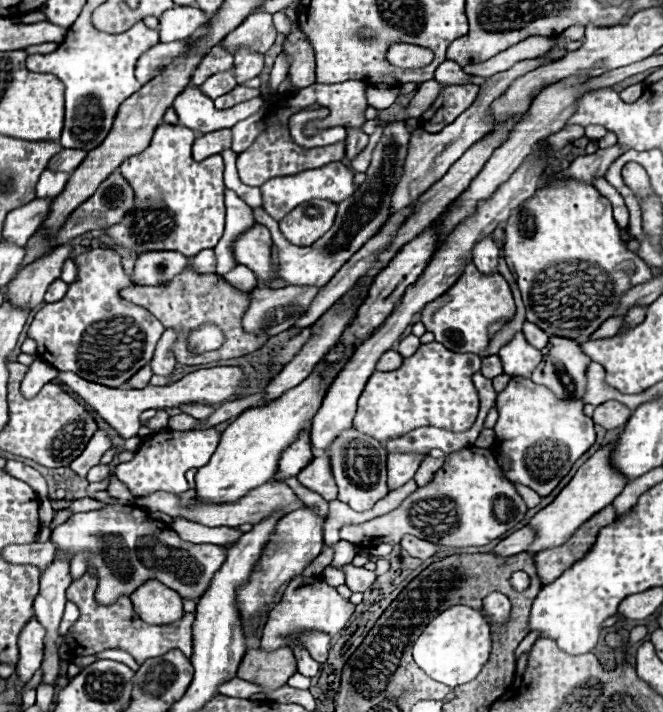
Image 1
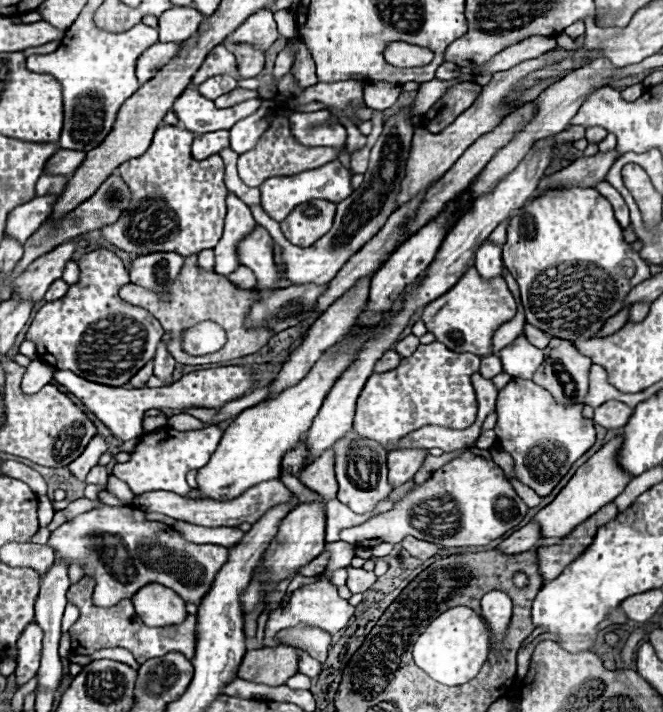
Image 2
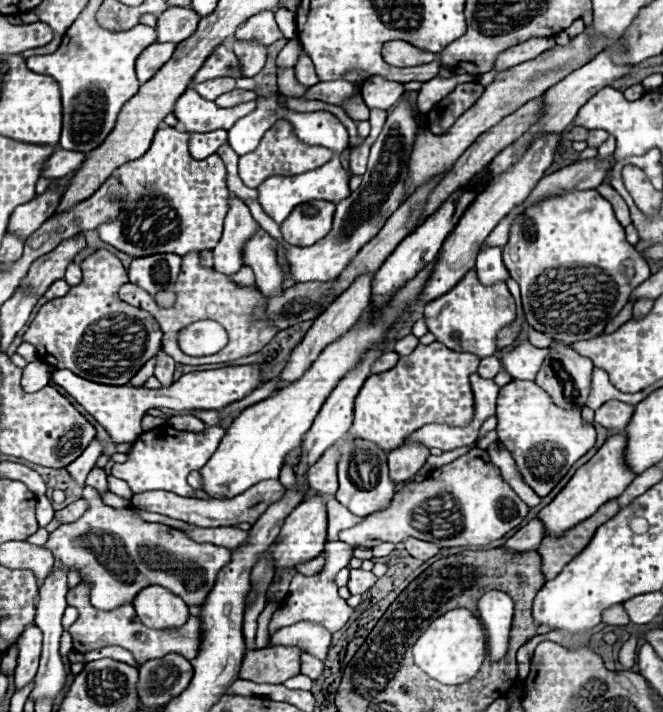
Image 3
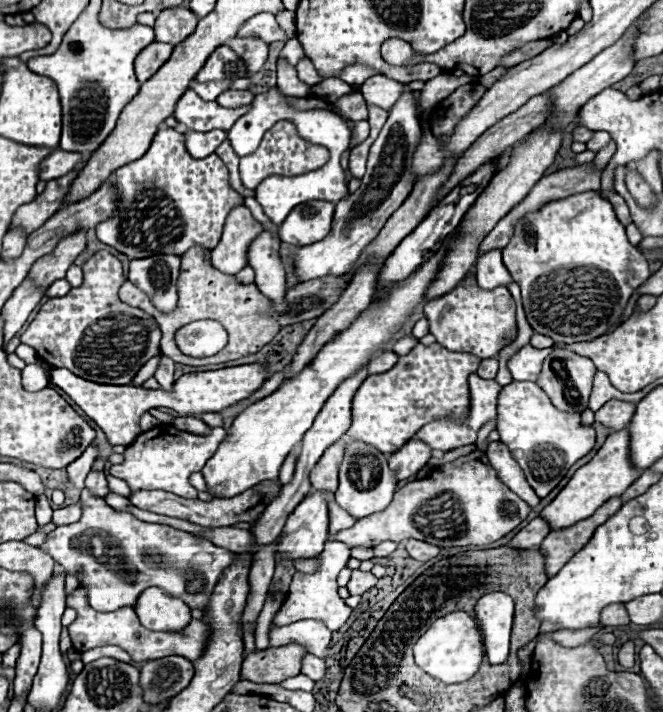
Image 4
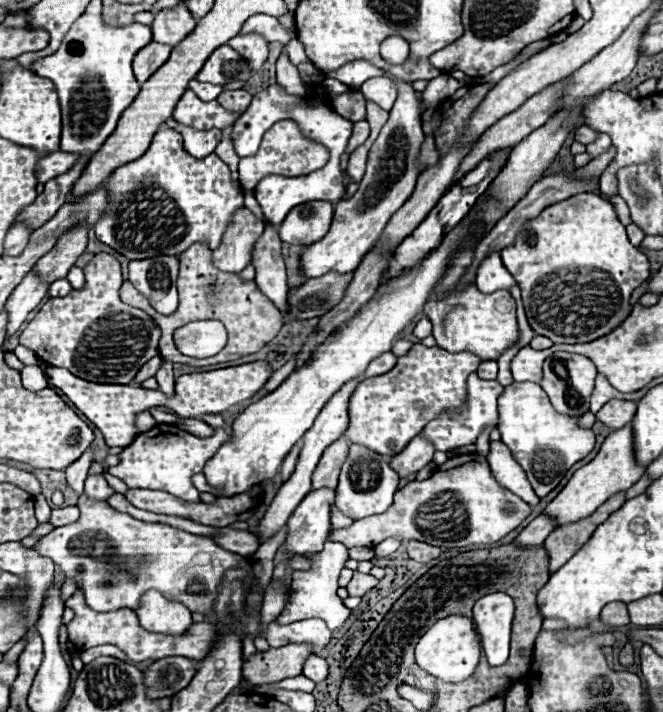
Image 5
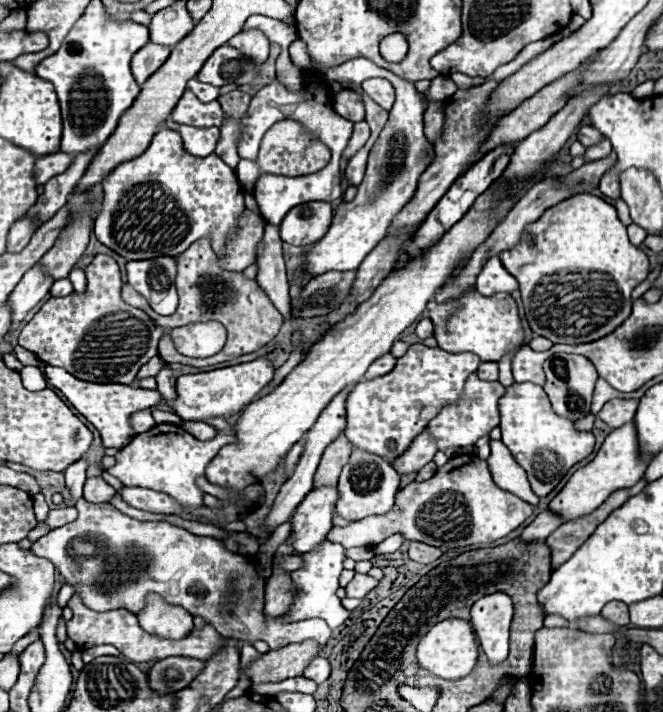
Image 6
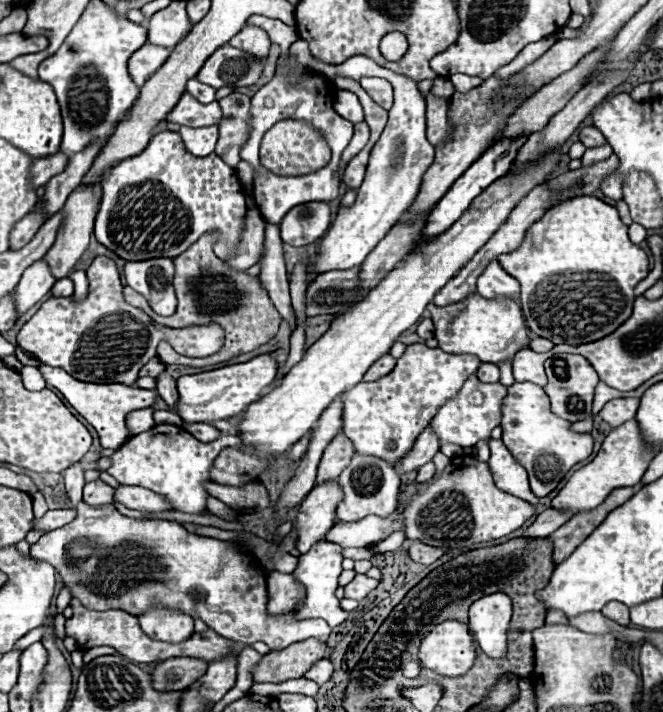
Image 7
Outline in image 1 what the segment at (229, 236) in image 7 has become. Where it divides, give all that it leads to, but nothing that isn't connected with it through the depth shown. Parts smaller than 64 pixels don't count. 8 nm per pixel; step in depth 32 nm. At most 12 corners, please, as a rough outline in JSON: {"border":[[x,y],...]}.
{"border":[[160,124],[118,168],[134,208],[106,234],[192,256],[224,234],[224,160]]}

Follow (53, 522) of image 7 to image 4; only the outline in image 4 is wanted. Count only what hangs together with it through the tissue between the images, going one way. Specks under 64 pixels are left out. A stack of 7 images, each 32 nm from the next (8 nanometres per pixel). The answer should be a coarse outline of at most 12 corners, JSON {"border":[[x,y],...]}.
{"border":[[82,502],[54,510],[58,526],[72,524],[82,514]]}

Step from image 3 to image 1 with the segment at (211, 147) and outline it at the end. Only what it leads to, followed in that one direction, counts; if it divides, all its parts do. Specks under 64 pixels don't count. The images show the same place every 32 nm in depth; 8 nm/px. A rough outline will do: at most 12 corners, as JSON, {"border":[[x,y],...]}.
{"border":[[214,130],[194,140],[202,162],[232,146],[232,130]]}

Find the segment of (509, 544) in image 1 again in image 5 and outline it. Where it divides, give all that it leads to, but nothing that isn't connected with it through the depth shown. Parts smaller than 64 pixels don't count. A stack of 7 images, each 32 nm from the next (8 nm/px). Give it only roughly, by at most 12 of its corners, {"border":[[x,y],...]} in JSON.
{"border":[[540,514],[516,536],[514,544],[540,546],[554,528]]}

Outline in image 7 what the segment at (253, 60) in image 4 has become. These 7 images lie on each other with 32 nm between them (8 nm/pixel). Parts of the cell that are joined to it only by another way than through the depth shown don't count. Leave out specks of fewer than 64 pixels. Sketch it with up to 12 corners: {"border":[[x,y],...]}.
{"border":[[246,26],[230,46],[264,60],[270,40],[264,30]]}

